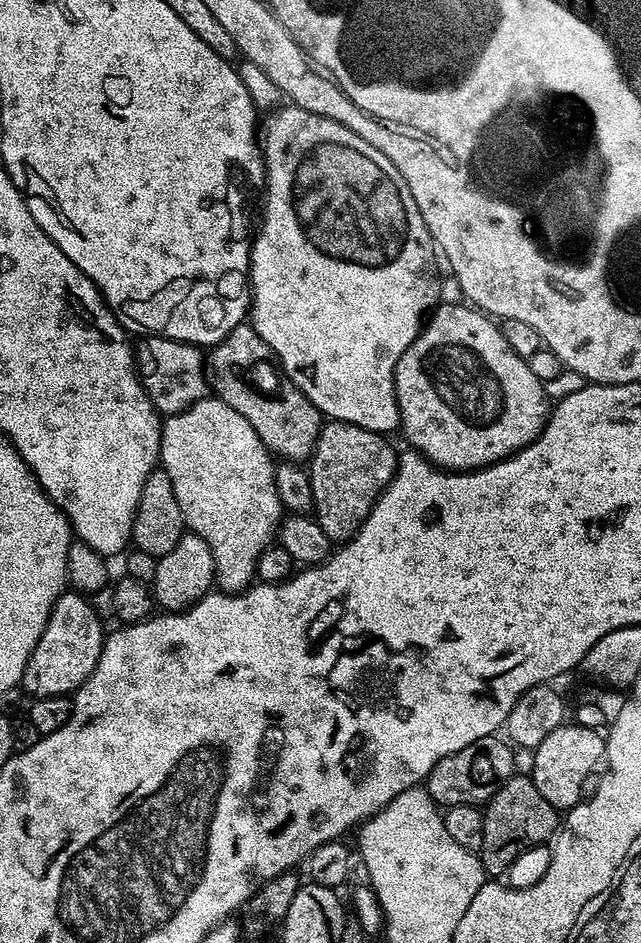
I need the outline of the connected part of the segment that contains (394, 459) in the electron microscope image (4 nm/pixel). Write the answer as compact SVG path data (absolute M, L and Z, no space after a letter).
M328 420L321 423L316 445L307 465L312 491L312 509L322 534L329 542L352 539L362 522L394 478L398 463L397 449L387 444L385 437L350 422Z

